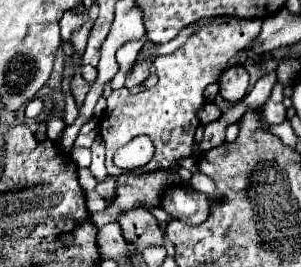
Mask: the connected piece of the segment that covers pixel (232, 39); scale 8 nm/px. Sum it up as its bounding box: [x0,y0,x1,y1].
[98,18,262,176]

